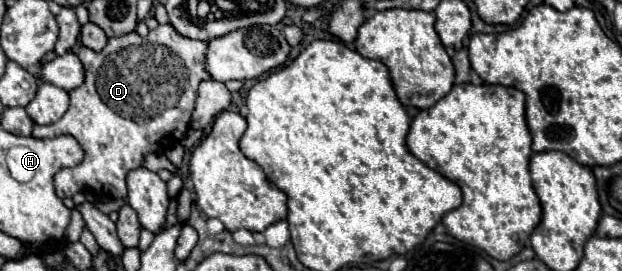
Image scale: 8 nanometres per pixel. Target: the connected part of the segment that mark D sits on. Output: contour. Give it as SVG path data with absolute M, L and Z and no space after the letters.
M160 24L158 28L150 30L146 38L138 36L136 32L120 38L110 38L102 52L78 46L76 54L86 68L84 84L70 92L70 108L56 124L36 124L32 130L34 138L56 138L62 134L74 136L84 150L84 160L80 164L76 164L74 168L62 168L54 176L56 196L72 198L76 192L90 192L106 198L124 198L128 172L140 168L146 154L166 152L166 148L186 136L198 98L198 86L204 80L212 80L212 76L206 72L206 50L208 40L186 38L178 34L172 24Z

